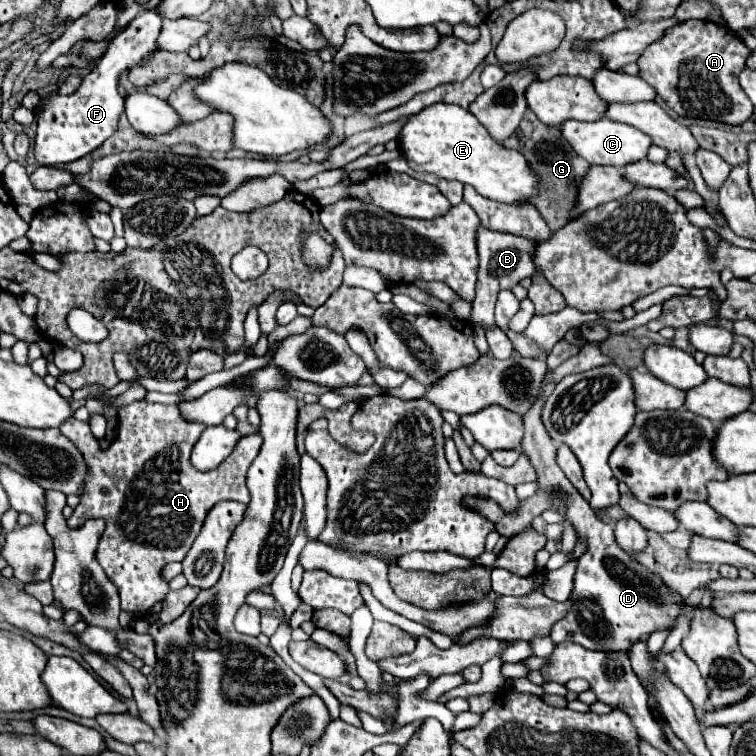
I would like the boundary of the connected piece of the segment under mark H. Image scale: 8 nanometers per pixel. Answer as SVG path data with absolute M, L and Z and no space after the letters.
M137 401L131 405L123 405L117 409L119 425L117 437L105 451L97 451L97 445L91 441L71 441L87 463L87 477L85 489L81 495L81 503L75 507L73 515L67 519L67 525L77 529L91 517L103 517L107 521L105 533L97 547L97 561L107 573L107 577L117 585L121 595L121 609L133 613L135 617L145 617L145 613L165 599L169 593L167 581L161 577L161 571L171 561L183 561L189 547L197 539L201 525L219 501L241 501L249 503L249 491L245 485L245 475L253 459L261 449L261 435L243 437L243 443L235 447L233 455L223 461L223 469L211 471L197 471L191 465L191 449L197 443L205 425L197 421L189 421L181 415L177 405L161 405L161 403L147 403Z

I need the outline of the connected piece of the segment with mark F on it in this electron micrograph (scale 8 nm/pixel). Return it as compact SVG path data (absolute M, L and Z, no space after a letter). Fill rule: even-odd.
M151 9L151 11L143 11L139 13L125 31L121 31L109 45L109 49L105 51L103 59L99 61L99 65L83 79L83 83L79 85L79 89L71 95L49 95L49 99L45 101L45 105L41 103L39 113L37 113L37 135L35 135L35 159L39 161L39 165L63 165L63 163L71 163L77 161L81 157L85 157L87 153L95 151L107 137L111 137L117 131L117 121L121 111L124 111L124 99L118 91L119 77L129 71L131 67L149 61L161 47L157 45L157 37L161 31L161 19L159 15Z

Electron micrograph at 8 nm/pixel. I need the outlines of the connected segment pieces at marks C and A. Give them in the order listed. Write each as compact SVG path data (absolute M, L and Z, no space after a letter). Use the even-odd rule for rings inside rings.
M599 119L595 123L583 123L583 121L565 121L561 127L565 139L571 143L571 147L577 151L577 155L581 155L583 159L587 159L591 165L613 165L613 167L625 167L629 163L641 161L647 157L649 147L653 145L651 137L645 135L643 131L625 125L625 123L617 123L611 119Z
M691 19L679 23L679 27L673 27L665 39L651 43L641 53L637 65L639 77L647 81L677 115L741 125L755 111L753 103L739 85L739 73L745 69L749 55L751 49L729 27L707 19Z

